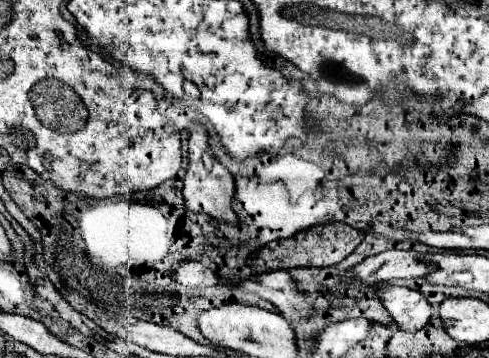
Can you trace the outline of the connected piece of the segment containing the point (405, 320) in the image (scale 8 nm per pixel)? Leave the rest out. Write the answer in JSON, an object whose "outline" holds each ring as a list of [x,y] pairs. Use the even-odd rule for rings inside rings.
{"outline":[[[379,283],[379,287],[375,289],[375,295],[401,331],[415,333],[423,329],[431,317],[431,305],[421,293],[413,289]]]}

